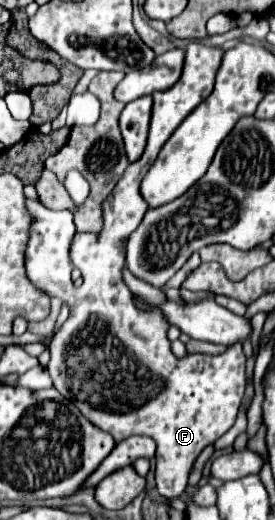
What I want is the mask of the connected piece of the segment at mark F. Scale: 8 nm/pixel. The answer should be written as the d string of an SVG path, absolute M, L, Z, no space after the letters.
M190 42L186 48L184 68L180 80L164 92L154 92L154 106L152 106L152 120L150 120L150 134L148 144L142 154L142 158L134 164L130 164L124 172L124 176L118 180L114 192L104 202L104 228L102 232L77 232L72 242L70 258L76 268L80 268L84 284L74 290L72 298L64 298L64 302L70 308L68 320L62 324L62 328L56 332L56 336L50 342L50 364L48 372L54 380L54 388L72 400L78 410L100 430L110 432L116 442L142 434L150 436L156 442L156 488L164 498L176 498L186 490L188 474L192 470L194 460L198 454L212 442L216 442L224 432L230 430L234 424L234 418L238 414L238 408L244 398L244 368L246 368L246 356L242 352L242 344L234 344L234 348L228 348L224 354L210 356L210 354L188 354L184 358L176 358L170 350L168 340L168 328L166 318L162 312L158 312L156 306L150 306L150 312L142 312L134 304L134 294L122 280L122 266L124 266L124 246L122 240L138 228L142 222L142 216L148 210L146 200L140 194L140 182L154 164L160 148L166 144L166 140L172 136L172 132L182 124L182 120L202 102L210 96L214 88L214 76L222 62L224 50L206 46L202 42Z

